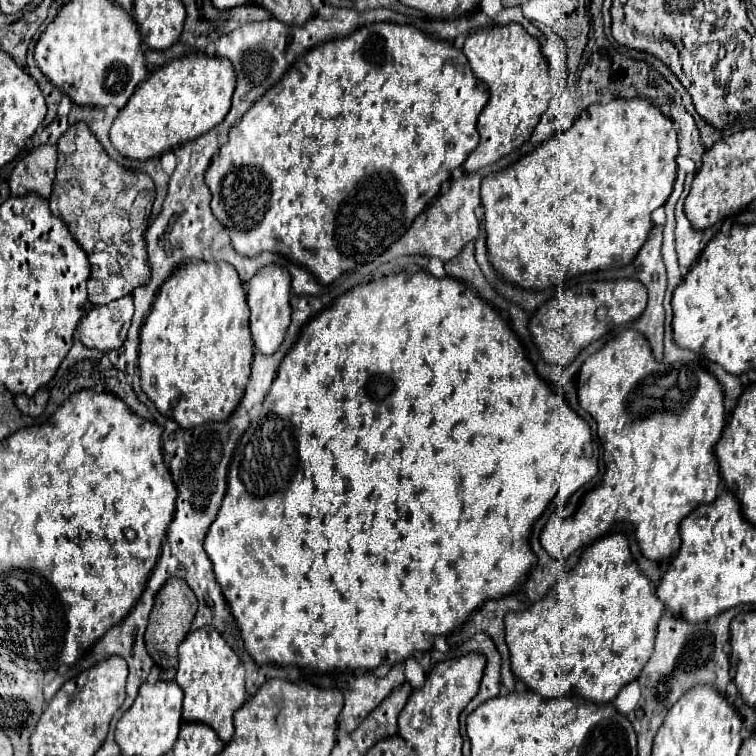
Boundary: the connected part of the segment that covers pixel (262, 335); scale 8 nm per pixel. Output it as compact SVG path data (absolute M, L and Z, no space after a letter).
M269 264L253 276L251 288L247 292L247 304L251 310L251 336L255 348L265 356L275 354L285 338L287 326L291 322L289 298L291 298L291 276L285 268Z

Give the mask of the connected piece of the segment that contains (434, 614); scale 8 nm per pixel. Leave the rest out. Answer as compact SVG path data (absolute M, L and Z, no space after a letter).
M401 272L401 274L393 274L393 276L387 276L387 278L367 282L367 284L359 284L359 286L351 288L349 292L339 296L333 306L325 308L319 316L311 318L302 328L298 340L281 362L277 380L273 382L271 392L263 402L261 414L251 420L249 428L243 432L241 440L237 442L237 448L235 448L233 458L231 458L231 466L229 466L227 494L223 498L217 520L211 524L211 528L207 532L205 552L209 554L209 558L211 558L213 566L215 566L217 582L221 584L223 596L225 596L229 608L231 608L231 614L237 620L239 634L241 634L241 638L245 642L245 650L251 654L251 658L257 664L297 666L297 668L311 670L311 672L331 672L331 670L341 670L343 672L343 670L359 670L359 668L375 670L383 662L393 666L397 662L407 660L409 656L431 650L439 636L453 634L453 632L461 630L461 626L471 616L471 612L477 610L479 606L483 606L485 600L507 596L515 588L525 584L531 570L537 566L537 556L531 552L531 546L529 546L529 534L531 534L533 522L543 514L545 506L555 498L555 494L559 490L573 494L577 488L587 484L595 474L597 474L597 450L595 450L595 444L593 444L589 424L579 414L575 414L575 411L570 409L562 398L553 393L552 389L537 376L535 367L527 357L522 342L516 333L509 328L509 324L479 294L475 294L473 286L469 286L467 282L461 282L457 278L451 278L451 276L435 278L435 276L425 274L425 272L415 272L415 274Z

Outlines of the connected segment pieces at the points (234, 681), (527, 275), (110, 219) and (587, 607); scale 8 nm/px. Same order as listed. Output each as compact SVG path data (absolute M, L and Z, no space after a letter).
M199 628L179 644L175 680L185 694L183 720L203 722L213 728L223 742L229 742L235 732L233 712L245 702L245 668L217 628Z
M615 98L609 104L597 104L589 106L569 130L563 130L549 138L547 142L539 144L531 154L521 158L517 164L509 166L503 172L497 172L493 176L487 176L481 184L481 204L485 208L485 232L487 232L487 254L489 262L493 264L495 272L499 278L505 282L525 288L525 290L545 290L551 286L562 286L563 283L583 272L597 272L597 270L607 270L617 262L619 266L627 266L629 260L637 256L637 250L645 244L645 238L649 236L649 230L653 228L651 214L655 208L663 206L667 198L673 192L673 182L677 178L677 132L673 128L671 118L663 116L661 110L653 104L649 104L643 98Z
M83 122L71 126L59 138L57 148L63 162L57 162L57 178L49 198L51 212L69 226L71 236L81 244L89 258L89 302L109 304L149 282L145 232L155 200L155 184L147 174L137 170L131 174L131 170L111 160Z
M611 534L597 540L581 554L579 564L567 572L543 600L523 612L511 612L505 616L505 642L515 676L512 692L531 690L545 700L583 696L593 704L611 703L625 684L641 674L651 658L661 614L663 602L655 596L651 582L633 560L627 538L623 534Z

